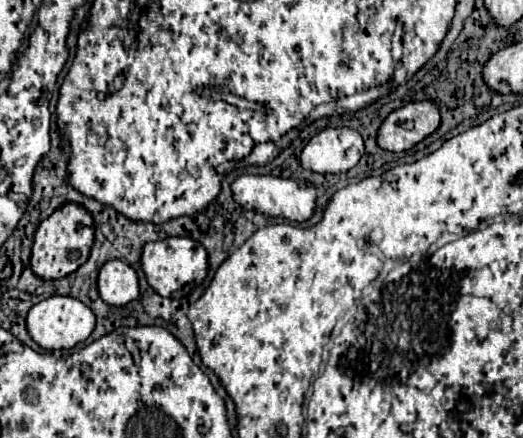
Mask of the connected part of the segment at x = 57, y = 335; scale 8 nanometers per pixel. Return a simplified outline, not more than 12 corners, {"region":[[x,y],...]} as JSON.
{"region":[[51,296],[27,314],[45,350],[89,338],[95,314],[77,298]]}

